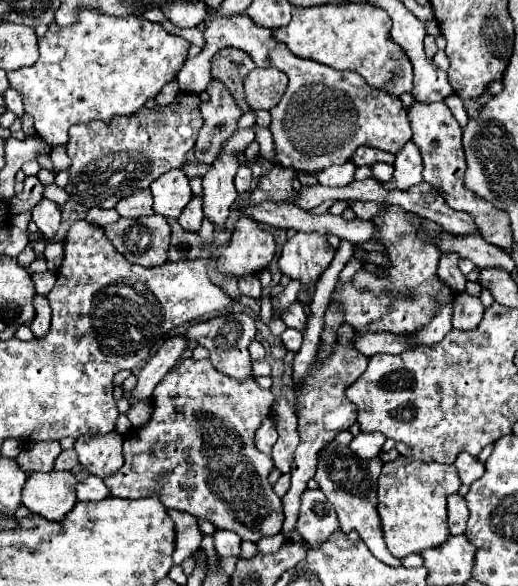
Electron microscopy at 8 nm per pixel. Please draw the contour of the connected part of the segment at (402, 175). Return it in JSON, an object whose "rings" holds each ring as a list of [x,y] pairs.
{"rings":[[[406,143],[404,151],[396,155],[394,175],[388,183],[382,183],[386,189],[402,189],[408,191],[412,185],[422,183],[422,159],[420,151],[414,143]]]}

